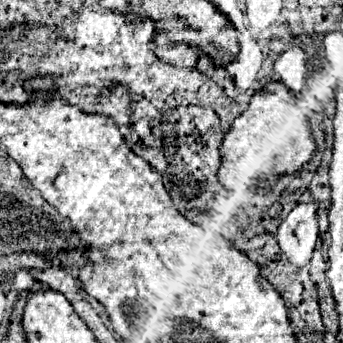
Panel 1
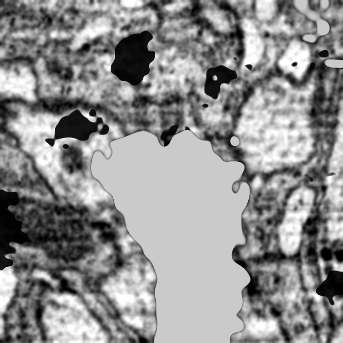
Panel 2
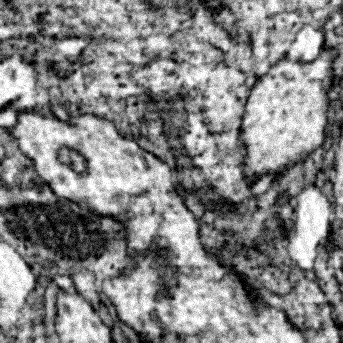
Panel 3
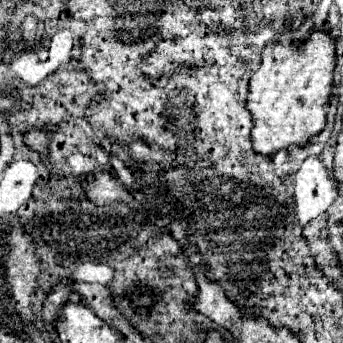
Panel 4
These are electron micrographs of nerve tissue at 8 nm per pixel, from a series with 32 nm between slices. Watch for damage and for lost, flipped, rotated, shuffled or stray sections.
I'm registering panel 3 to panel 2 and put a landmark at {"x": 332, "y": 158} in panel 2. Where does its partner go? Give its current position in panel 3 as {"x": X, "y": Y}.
{"x": 340, "y": 150}

